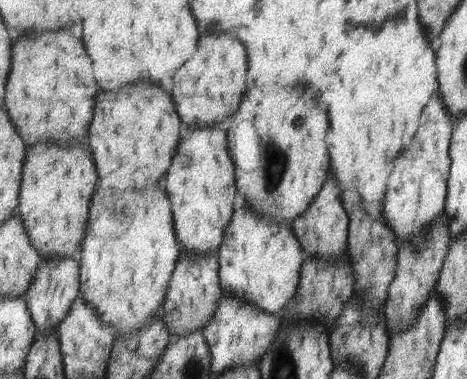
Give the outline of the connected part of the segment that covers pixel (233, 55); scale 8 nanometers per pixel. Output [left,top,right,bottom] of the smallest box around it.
[173,31,247,125]

